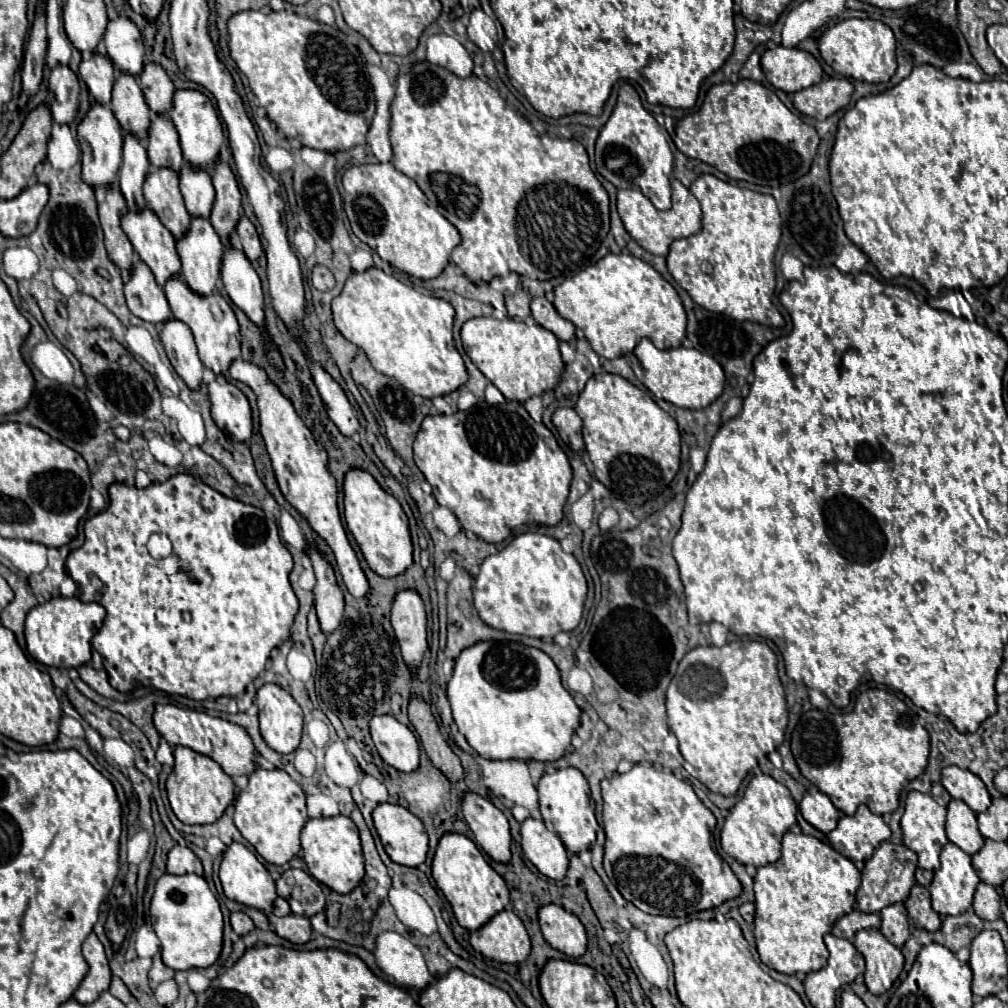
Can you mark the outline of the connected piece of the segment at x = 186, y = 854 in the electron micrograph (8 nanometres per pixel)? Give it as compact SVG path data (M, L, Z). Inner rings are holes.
M175 844L169 852L169 858L167 858L167 872L169 874L203 874L203 866L201 866L201 860L193 854L191 848L187 846L179 846Z

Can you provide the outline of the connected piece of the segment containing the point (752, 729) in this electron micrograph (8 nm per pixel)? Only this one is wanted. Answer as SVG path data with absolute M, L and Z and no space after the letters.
M736 640L734 642L727 642L725 646L717 648L717 646L699 646L699 648L693 648L691 652L687 652L677 668L677 674L673 676L671 684L669 684L669 690L667 690L667 722L669 722L669 728L673 730L673 734L677 736L679 740L679 750L683 754L683 758L695 768L695 776L711 790L711 792L717 792L717 794L723 794L723 796L735 796L743 778L747 776L749 770L753 770L755 766L758 766L759 756L763 757L773 752L781 746L783 738L785 738L785 728L787 728L787 702L785 702L785 692L783 692L783 686L781 686L781 680L777 676L777 656L773 654L773 650L765 644L765 642L759 642L759 640Z

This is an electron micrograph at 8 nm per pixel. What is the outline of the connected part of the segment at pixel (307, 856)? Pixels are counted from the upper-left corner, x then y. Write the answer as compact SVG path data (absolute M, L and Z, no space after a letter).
M347 816L309 818L301 830L301 848L303 848L303 860L313 878L335 892L351 892L365 874L365 860L361 852L359 832L353 820Z

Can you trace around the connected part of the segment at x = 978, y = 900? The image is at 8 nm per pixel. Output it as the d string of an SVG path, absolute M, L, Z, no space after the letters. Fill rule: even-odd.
M979 882L973 896L973 910L983 920L997 920L1001 916L999 910L999 894L991 884Z

